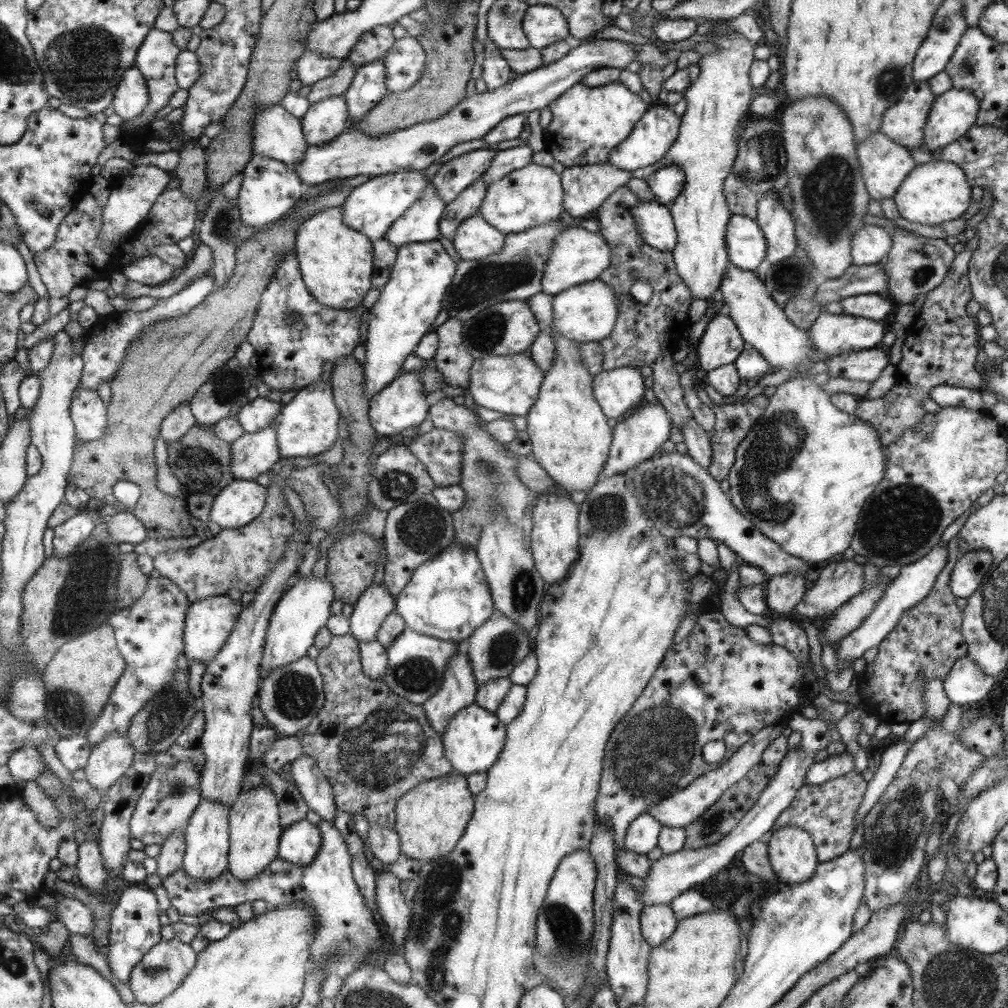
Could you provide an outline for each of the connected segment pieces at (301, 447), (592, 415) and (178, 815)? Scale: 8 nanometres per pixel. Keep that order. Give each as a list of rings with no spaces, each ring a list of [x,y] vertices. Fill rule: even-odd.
[[[327,381],[308,385],[281,408],[277,432],[280,459],[312,458],[330,450],[338,440],[340,412],[335,404],[335,390]]]
[[[539,292],[526,300],[537,320],[543,325],[543,332],[552,336],[556,345],[556,356],[539,393],[539,400],[526,416],[528,435],[533,444],[532,453],[536,463],[548,476],[566,488],[567,492],[584,490],[589,493],[599,482],[604,464],[607,464],[608,450],[612,444],[612,428],[606,424],[606,414],[596,402],[594,377],[586,364],[583,364],[580,342],[568,340],[555,334],[551,329],[554,320],[554,296]]]
[[[190,759],[178,761],[175,765],[159,766],[136,803],[131,822],[132,836],[144,846],[162,846],[174,831],[184,831],[198,808],[200,783],[201,775]]]

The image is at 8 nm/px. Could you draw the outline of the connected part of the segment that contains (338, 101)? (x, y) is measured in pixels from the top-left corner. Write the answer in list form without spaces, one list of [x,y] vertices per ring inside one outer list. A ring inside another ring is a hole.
[[[344,95],[329,96],[311,104],[301,118],[308,146],[326,144],[343,134],[350,122]]]

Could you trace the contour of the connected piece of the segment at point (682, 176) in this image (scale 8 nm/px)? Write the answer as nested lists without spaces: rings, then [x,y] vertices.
[[[679,164],[660,168],[646,179],[652,195],[656,195],[655,201],[669,207],[674,199],[682,195],[684,185],[687,184],[686,172],[679,167]]]

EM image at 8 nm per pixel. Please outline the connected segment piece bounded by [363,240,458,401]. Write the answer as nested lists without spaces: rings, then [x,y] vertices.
[[[439,240],[408,243],[398,249],[389,281],[380,288],[380,297],[368,309],[370,320],[364,325],[363,341],[367,348],[363,366],[366,376],[364,394],[369,401],[394,382],[406,357],[431,330],[432,323],[443,309],[443,299],[457,268]]]

